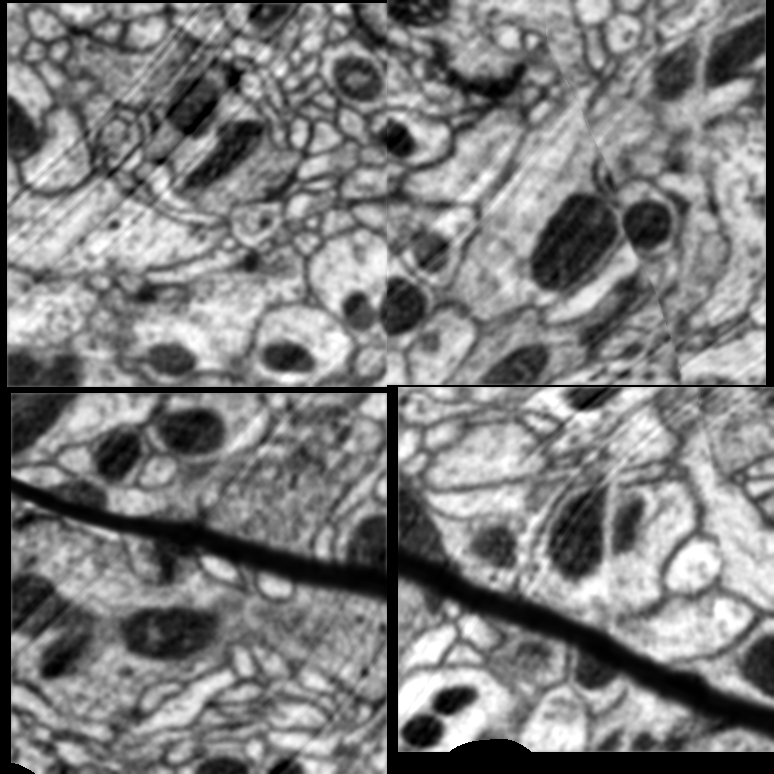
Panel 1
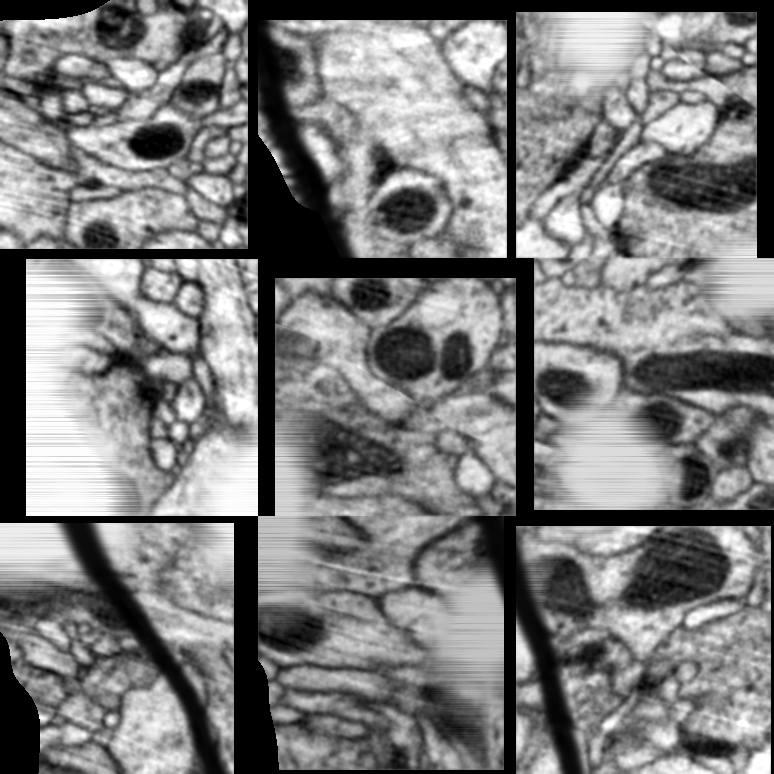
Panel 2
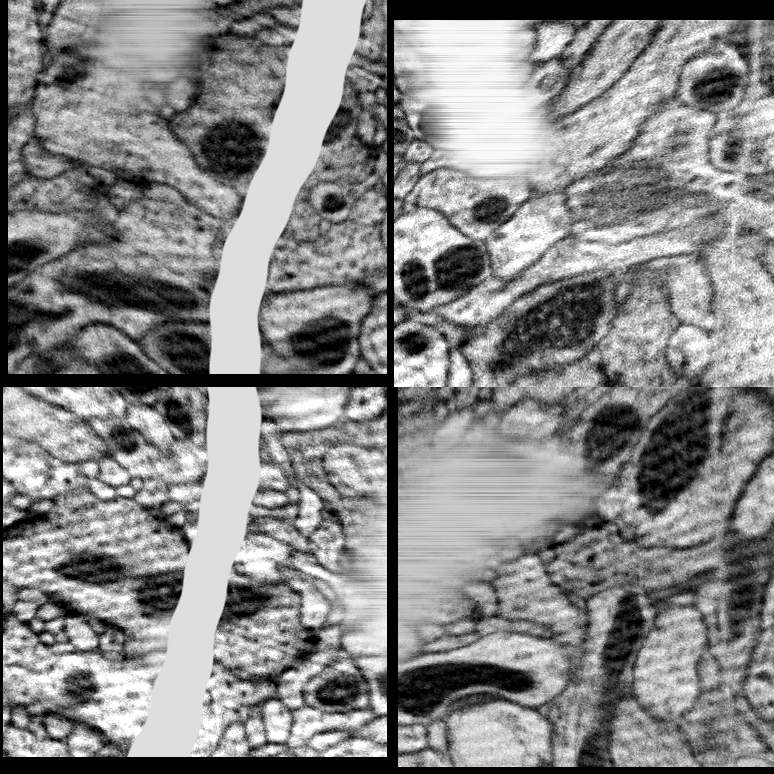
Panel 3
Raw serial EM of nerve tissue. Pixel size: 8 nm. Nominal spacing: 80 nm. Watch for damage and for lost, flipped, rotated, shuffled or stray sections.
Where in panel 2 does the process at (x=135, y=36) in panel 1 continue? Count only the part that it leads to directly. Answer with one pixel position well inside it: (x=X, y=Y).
(x=164, y=286)

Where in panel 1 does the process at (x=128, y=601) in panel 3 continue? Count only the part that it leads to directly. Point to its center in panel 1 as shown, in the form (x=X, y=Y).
(x=363, y=605)

